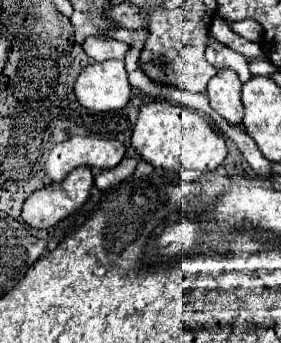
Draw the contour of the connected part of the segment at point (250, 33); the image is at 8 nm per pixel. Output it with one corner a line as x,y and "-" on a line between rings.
246,19
229,24
233,32
250,41
259,41
263,36
262,26
253,19

